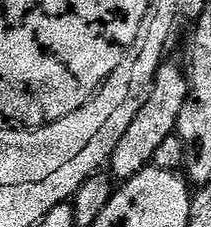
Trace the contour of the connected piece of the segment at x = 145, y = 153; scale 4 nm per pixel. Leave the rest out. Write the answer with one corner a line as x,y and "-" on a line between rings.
171,60
163,61
156,72
156,80
152,84
152,92
148,100
144,100
144,108
136,112
136,120
128,124
128,132
116,140
114,151
108,154
108,170
115,179
125,180
136,176
141,170
153,163
157,150
164,140
173,135
178,128
180,112
190,95
190,80
185,69

